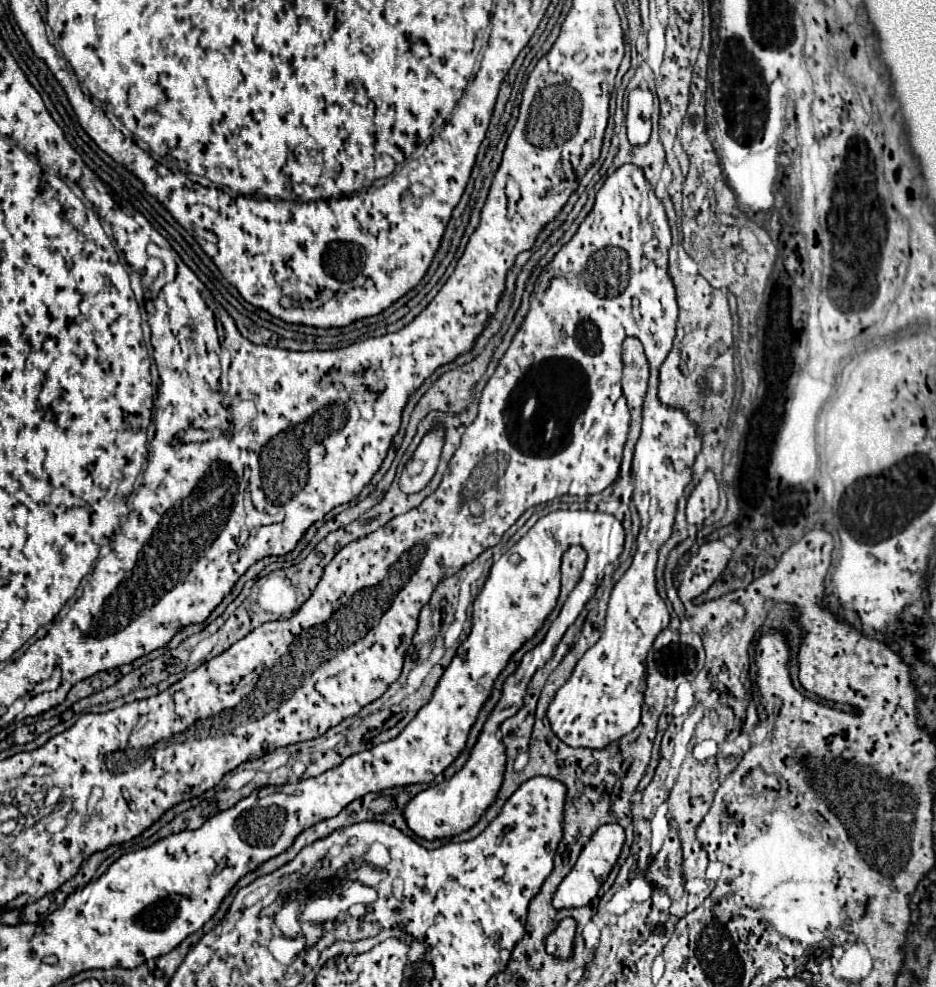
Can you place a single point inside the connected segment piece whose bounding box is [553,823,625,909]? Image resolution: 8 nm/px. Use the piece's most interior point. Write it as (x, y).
(580, 887)

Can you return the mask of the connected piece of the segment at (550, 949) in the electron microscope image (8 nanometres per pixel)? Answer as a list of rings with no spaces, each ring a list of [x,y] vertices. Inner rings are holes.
[[[565,917],[553,933],[549,933],[545,945],[547,945],[547,953],[557,957],[557,959],[571,959],[573,955],[573,943],[575,943],[575,929],[577,923],[571,917]]]

